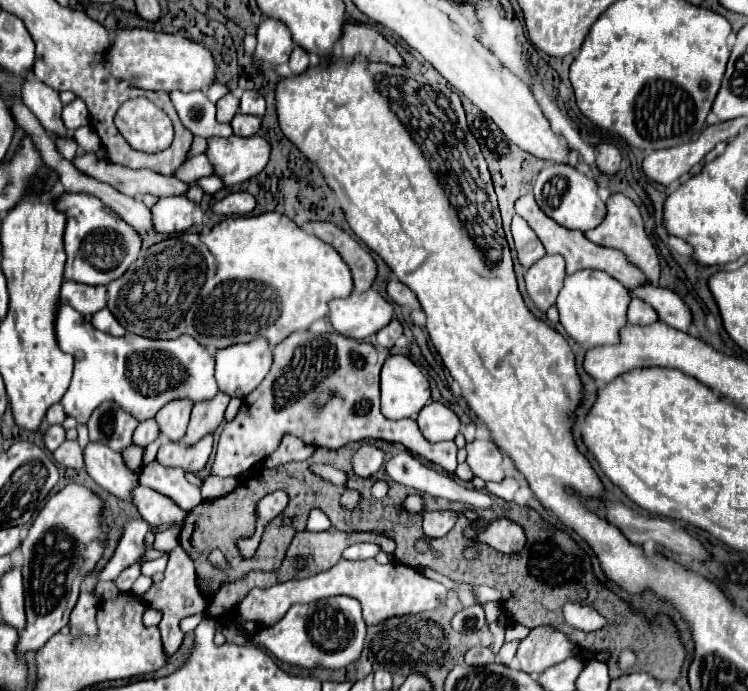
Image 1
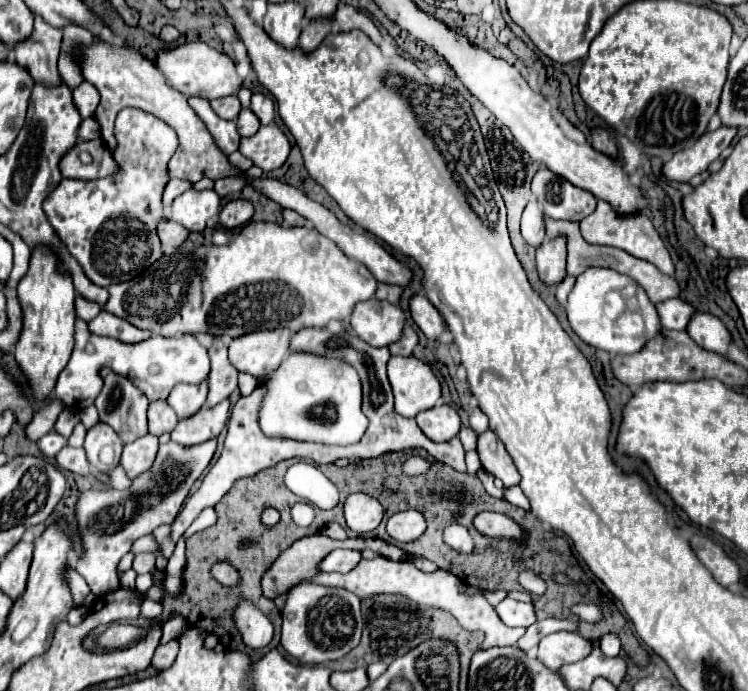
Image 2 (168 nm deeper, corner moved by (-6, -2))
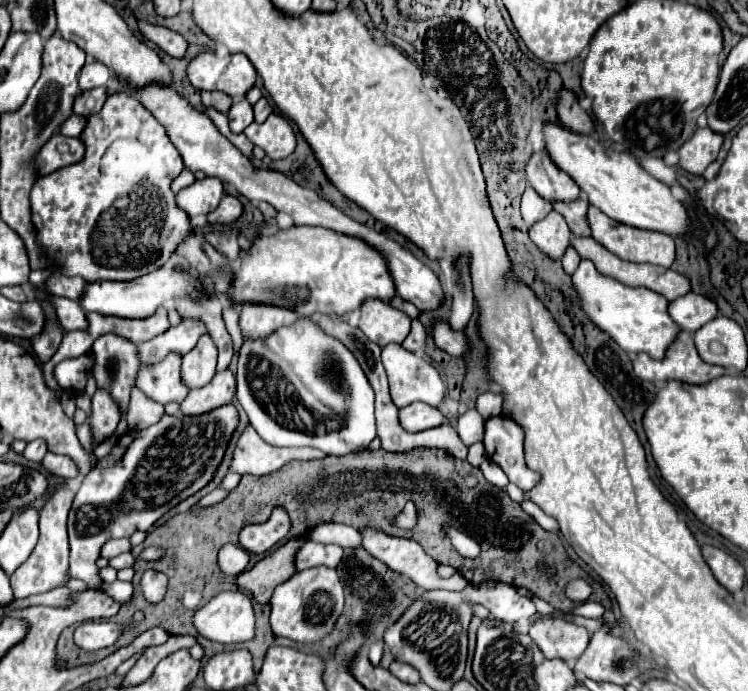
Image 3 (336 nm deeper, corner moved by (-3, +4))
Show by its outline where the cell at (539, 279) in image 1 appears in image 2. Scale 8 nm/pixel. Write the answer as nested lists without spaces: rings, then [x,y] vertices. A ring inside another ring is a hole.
[[[566,236],[544,240],[536,248],[536,264],[540,280],[546,284],[558,284],[566,276]]]

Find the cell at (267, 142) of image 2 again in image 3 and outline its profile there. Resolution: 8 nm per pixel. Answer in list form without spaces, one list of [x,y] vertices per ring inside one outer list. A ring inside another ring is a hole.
[[[271,114],[263,124],[253,122],[245,128],[245,136],[259,148],[265,150],[265,156],[271,160],[287,158],[295,150],[295,132],[287,118]]]

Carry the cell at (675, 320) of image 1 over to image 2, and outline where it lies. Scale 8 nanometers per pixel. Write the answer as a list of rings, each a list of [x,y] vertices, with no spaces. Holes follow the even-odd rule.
[[[698,312],[692,318],[692,322],[688,324],[688,334],[704,350],[710,350],[710,352],[716,352],[716,354],[722,354],[724,358],[728,358],[728,348],[730,348],[732,336],[730,336],[728,328],[716,316]]]

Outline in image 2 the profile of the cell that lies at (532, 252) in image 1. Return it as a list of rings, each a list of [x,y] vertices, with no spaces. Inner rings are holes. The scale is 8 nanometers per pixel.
[[[530,200],[522,214],[522,236],[530,246],[538,246],[546,240],[546,226],[544,226],[544,212],[536,200]]]

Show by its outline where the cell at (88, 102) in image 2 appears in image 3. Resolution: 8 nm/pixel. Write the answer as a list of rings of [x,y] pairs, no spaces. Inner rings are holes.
[[[95,60],[95,62],[89,62],[83,66],[83,70],[79,74],[79,88],[83,92],[93,90],[93,88],[101,88],[101,86],[107,86],[109,78],[111,78],[111,70],[105,64]]]

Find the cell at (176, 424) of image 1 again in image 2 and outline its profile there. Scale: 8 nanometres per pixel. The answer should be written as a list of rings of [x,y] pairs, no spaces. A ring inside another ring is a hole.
[[[208,380],[200,384],[176,384],[168,396],[168,404],[176,410],[178,418],[196,414],[208,396]]]

